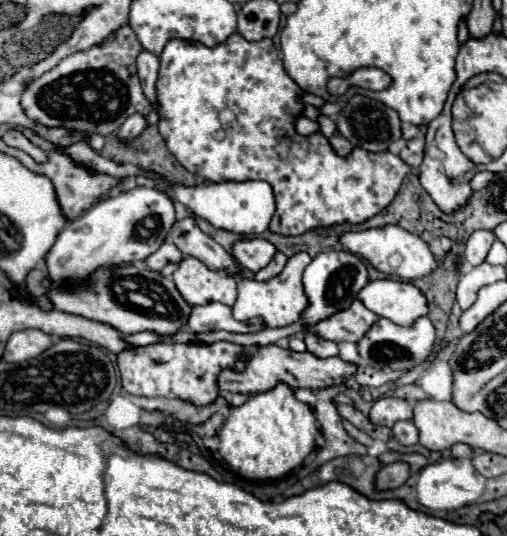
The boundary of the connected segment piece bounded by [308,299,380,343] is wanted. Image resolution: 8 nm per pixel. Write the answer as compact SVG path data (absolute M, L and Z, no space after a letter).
M356 299L352 303L352 307L348 311L340 311L332 317L328 317L326 321L316 323L314 327L310 327L308 331L340 343L340 341L360 341L360 337L364 337L364 333L378 321L380 317L376 313L372 313L370 309L364 307L364 303L360 299Z

